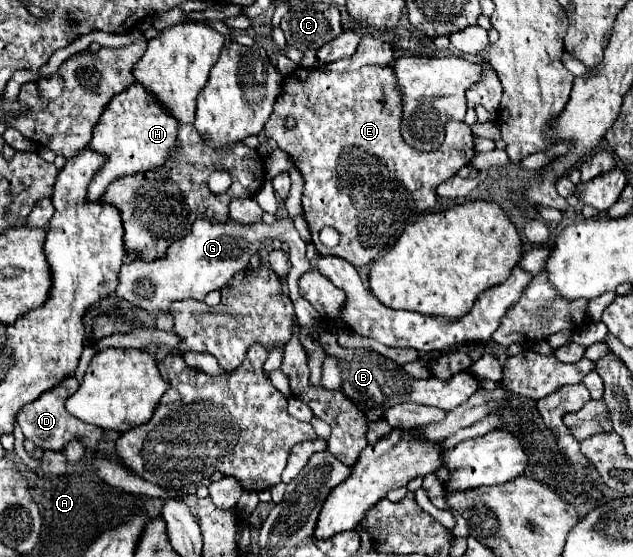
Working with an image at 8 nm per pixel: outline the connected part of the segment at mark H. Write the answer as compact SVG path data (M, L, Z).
M134 83L132 87L122 91L122 95L116 95L110 101L110 107L106 107L102 119L98 121L98 127L94 129L94 137L88 147L108 157L88 189L88 199L94 201L104 195L106 187L114 179L122 175L134 175L154 167L162 167L170 159L170 155L174 155L180 147L178 119L174 119L174 115L158 99L154 99L150 91Z

